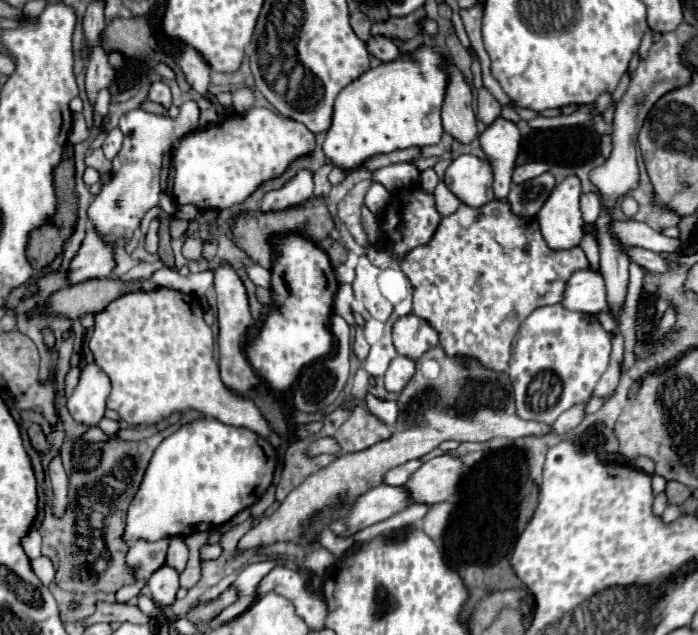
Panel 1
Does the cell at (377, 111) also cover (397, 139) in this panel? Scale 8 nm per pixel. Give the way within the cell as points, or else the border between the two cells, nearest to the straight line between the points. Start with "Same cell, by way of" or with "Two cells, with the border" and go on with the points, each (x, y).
Same cell, by way of (388, 124)

